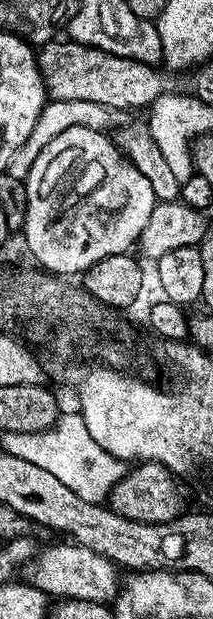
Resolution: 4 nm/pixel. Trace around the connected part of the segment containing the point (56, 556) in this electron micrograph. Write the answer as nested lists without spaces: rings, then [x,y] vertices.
[[[73,542],[54,544],[41,553],[33,555],[22,568],[22,576],[27,584],[41,590],[50,598],[63,600],[74,598],[87,602],[111,603],[120,591],[119,569],[108,558],[100,556],[93,549]]]

